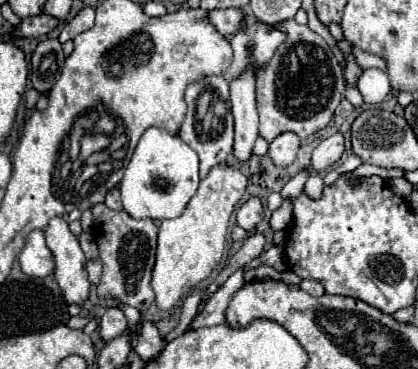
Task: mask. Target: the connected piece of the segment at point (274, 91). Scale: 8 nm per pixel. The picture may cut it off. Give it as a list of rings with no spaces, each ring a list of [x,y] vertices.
[[[284,20],[284,22],[274,24],[274,28],[282,30],[286,34],[286,40],[278,46],[274,56],[264,66],[258,66],[256,104],[258,104],[258,114],[260,114],[260,136],[272,142],[278,134],[292,130],[304,140],[308,136],[314,136],[318,130],[324,130],[328,122],[332,120],[332,114],[344,96],[342,66],[338,58],[334,56],[332,48],[326,44],[326,40],[318,36],[316,32],[312,32],[308,26],[302,26],[296,20]]]

